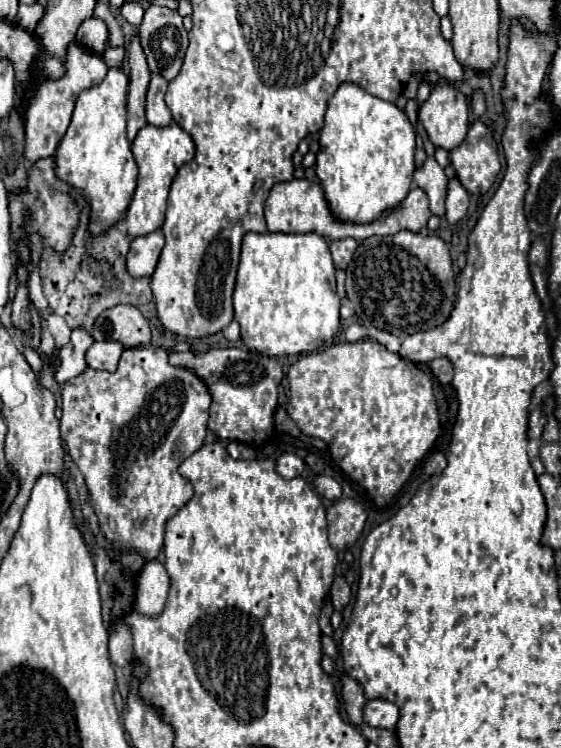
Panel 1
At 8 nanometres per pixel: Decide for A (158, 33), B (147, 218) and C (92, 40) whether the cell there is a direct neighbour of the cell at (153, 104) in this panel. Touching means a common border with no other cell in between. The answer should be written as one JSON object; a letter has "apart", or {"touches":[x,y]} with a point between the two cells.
{"A":{"touches":[161,76]},"B":{"touches":[160,126]},"C":"apart"}

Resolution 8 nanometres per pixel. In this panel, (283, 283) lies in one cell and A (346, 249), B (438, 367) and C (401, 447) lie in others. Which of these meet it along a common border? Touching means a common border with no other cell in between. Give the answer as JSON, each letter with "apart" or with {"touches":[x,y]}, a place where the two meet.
{"A":{"touches":[331,257]},"B":"apart","C":{"touches":[316,350]}}

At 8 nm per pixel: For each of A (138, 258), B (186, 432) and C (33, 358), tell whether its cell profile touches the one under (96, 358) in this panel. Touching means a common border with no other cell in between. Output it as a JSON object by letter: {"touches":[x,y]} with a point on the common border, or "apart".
{"A":"apart","B":{"touches":[108,370]},"C":"apart"}

